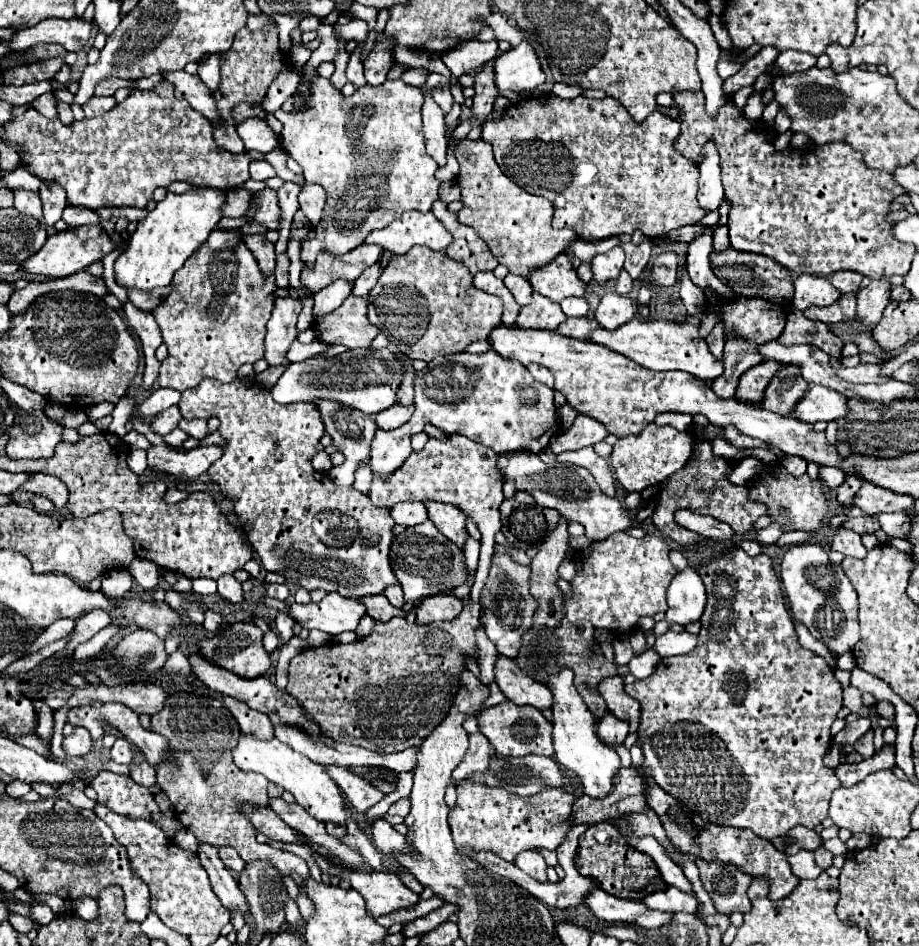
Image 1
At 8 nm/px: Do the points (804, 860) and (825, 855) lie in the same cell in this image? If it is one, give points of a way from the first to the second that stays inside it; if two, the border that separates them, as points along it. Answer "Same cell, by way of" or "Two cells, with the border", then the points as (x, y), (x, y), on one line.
Two cells, with the border (814, 851), (816, 862), (818, 863), (818, 866), (822, 868), (823, 871)

